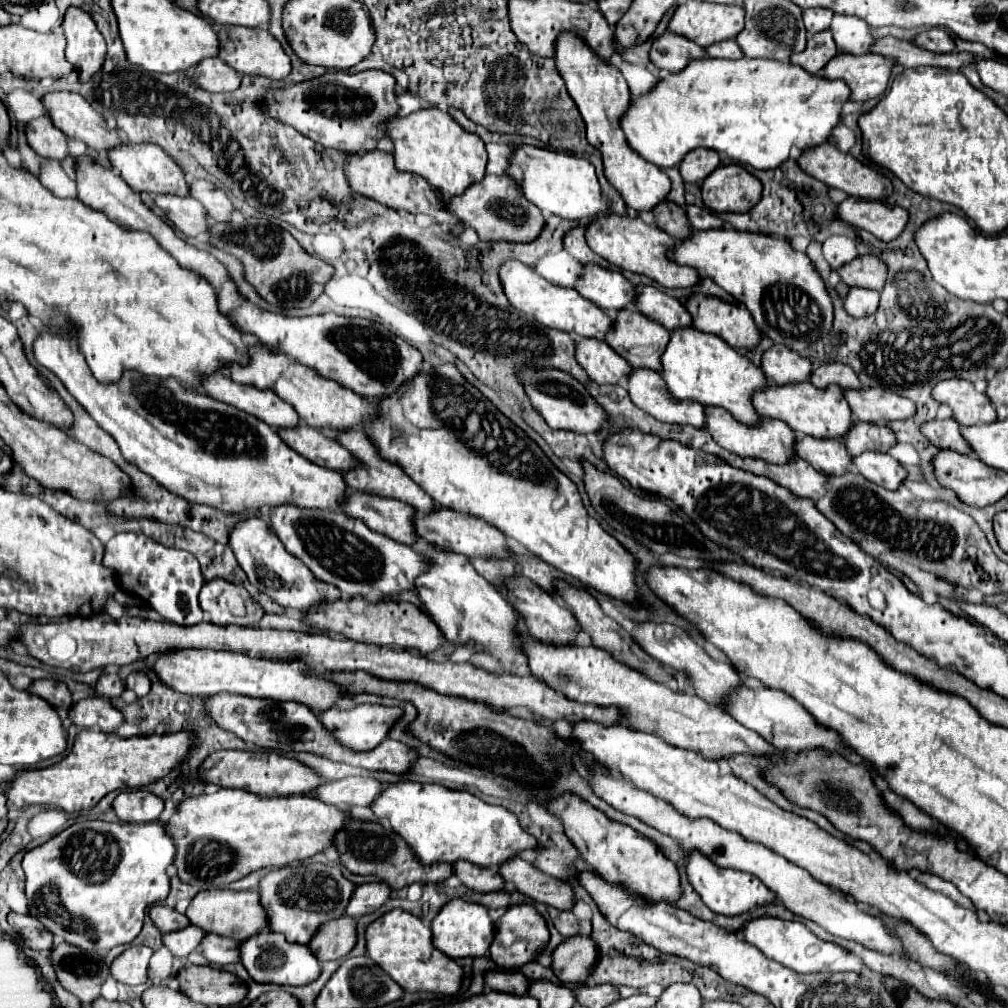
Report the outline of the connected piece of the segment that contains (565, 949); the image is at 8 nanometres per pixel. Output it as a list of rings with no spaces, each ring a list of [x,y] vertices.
[[[571,936],[555,948],[551,968],[561,982],[579,984],[591,976],[591,966],[595,966],[597,956],[599,952],[591,936]]]

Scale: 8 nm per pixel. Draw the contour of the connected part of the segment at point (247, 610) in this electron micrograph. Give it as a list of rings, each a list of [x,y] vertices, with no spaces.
[[[213,578],[205,582],[199,592],[199,604],[205,610],[207,618],[219,626],[259,626],[263,618],[263,608],[251,598],[251,594],[223,578]]]

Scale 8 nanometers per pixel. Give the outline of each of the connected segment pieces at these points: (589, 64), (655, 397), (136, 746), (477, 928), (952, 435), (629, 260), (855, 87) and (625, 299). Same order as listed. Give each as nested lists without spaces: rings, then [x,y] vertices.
[[[561,34],[561,38],[557,40],[555,62],[571,98],[575,100],[587,124],[589,144],[601,152],[605,178],[617,188],[625,202],[625,208],[637,212],[651,212],[659,202],[667,200],[671,180],[663,170],[647,162],[639,152],[631,150],[631,146],[625,140],[625,134],[619,126],[619,118],[623,118],[623,114],[627,112],[627,106],[631,104],[631,94],[623,74],[619,72],[619,68],[609,66],[595,52],[591,52],[591,48],[585,46],[585,42],[575,34]]]
[[[633,370],[627,392],[635,406],[661,422],[705,428],[705,408],[693,400],[679,402],[677,398],[671,398],[671,394],[667,394],[667,386],[663,386],[661,374],[655,370]]]
[[[81,730],[71,752],[55,766],[43,770],[19,772],[19,776],[7,788],[7,806],[23,808],[29,804],[47,804],[63,812],[81,812],[93,808],[103,796],[113,790],[143,788],[155,780],[161,780],[173,772],[189,754],[193,746],[191,732],[171,734],[147,734],[135,738],[121,738],[117,734],[105,734],[101,730]]]
[[[451,900],[449,904],[445,904],[441,912],[435,916],[431,930],[433,930],[435,948],[439,948],[443,954],[455,960],[469,958],[469,956],[473,958],[485,956],[495,936],[495,924],[489,918],[489,910],[485,906],[479,906],[475,902],[465,902],[465,900]]]
[[[933,420],[921,426],[921,432],[941,450],[955,450],[961,454],[971,454],[971,446],[961,436],[961,426],[955,420]]]
[[[611,214],[611,218],[607,216],[599,218],[587,226],[585,238],[589,248],[601,258],[605,258],[609,264],[621,270],[643,274],[663,288],[693,288],[701,284],[701,274],[695,268],[681,266],[677,262],[671,262],[671,258],[667,258],[667,254],[675,248],[675,238],[671,238],[659,228],[647,226],[641,218],[629,218],[617,214]]]
[[[837,54],[825,68],[825,78],[839,78],[851,88],[851,100],[865,102],[887,90],[891,70],[897,62],[881,54]]]
[[[595,264],[585,266],[585,274],[577,282],[575,290],[583,298],[609,312],[625,310],[633,306],[637,298],[637,288],[627,278],[623,278],[619,272],[611,272]]]

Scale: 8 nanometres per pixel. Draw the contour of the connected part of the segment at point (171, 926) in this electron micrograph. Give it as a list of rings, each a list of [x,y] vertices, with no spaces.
[[[153,906],[149,910],[151,920],[155,922],[155,926],[159,926],[159,930],[165,932],[175,932],[175,930],[183,930],[189,926],[189,918],[185,914],[179,914],[177,910],[169,908],[169,906]]]

